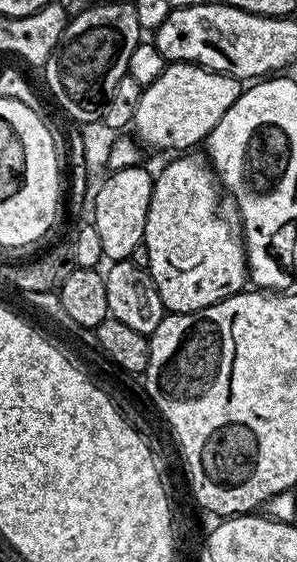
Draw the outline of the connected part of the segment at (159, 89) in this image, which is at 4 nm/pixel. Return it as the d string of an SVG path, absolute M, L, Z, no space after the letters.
M170 63L152 85L142 89L140 105L136 105L134 114L133 134L147 148L170 151L175 147L178 153L197 148L194 146L197 143L199 146L209 137L220 117L232 109L243 90L243 84L230 75L221 75L195 63Z

